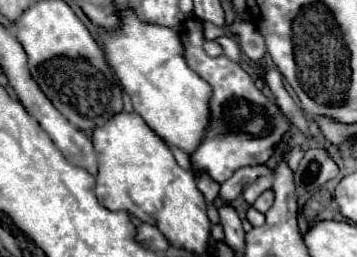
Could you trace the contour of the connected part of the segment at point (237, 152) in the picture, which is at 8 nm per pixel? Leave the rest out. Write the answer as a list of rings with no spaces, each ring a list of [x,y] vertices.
[[[198,18],[184,20],[180,26],[180,38],[186,48],[184,56],[188,66],[200,74],[214,90],[210,104],[210,124],[206,128],[206,136],[198,150],[192,154],[194,170],[206,170],[216,182],[228,180],[238,168],[264,164],[274,154],[276,146],[282,142],[284,134],[290,130],[290,122],[280,112],[280,108],[270,102],[256,86],[248,72],[240,68],[238,62],[230,58],[218,56],[212,58],[204,52],[204,34],[202,22]]]

